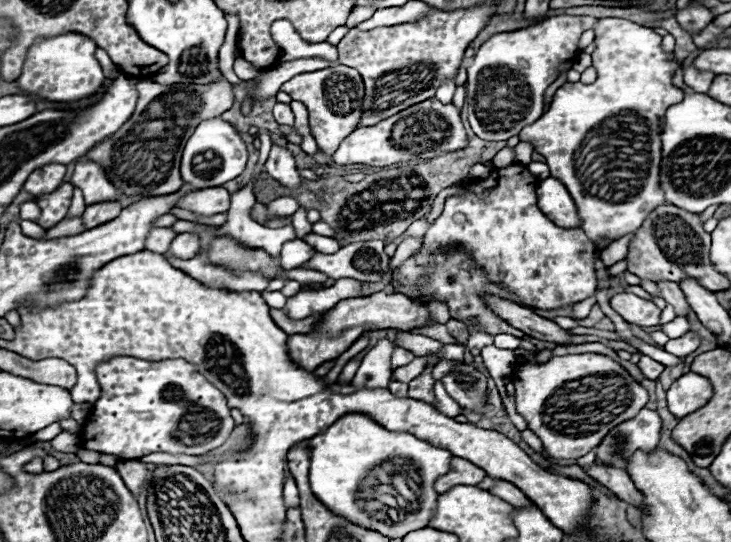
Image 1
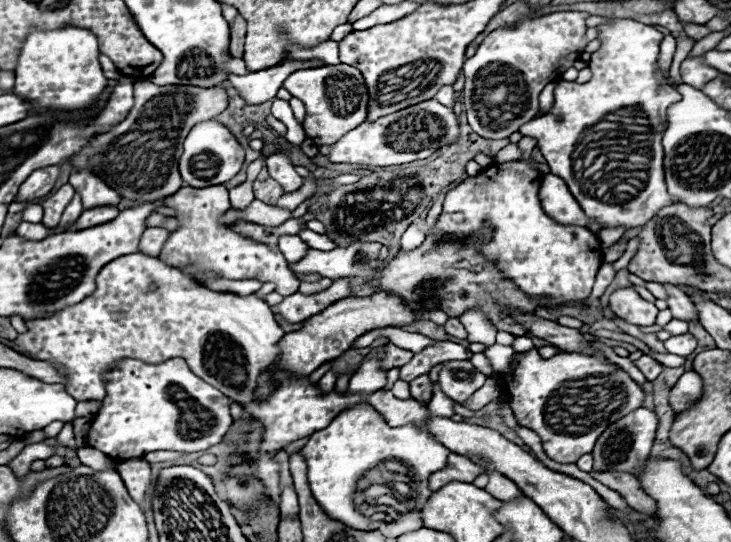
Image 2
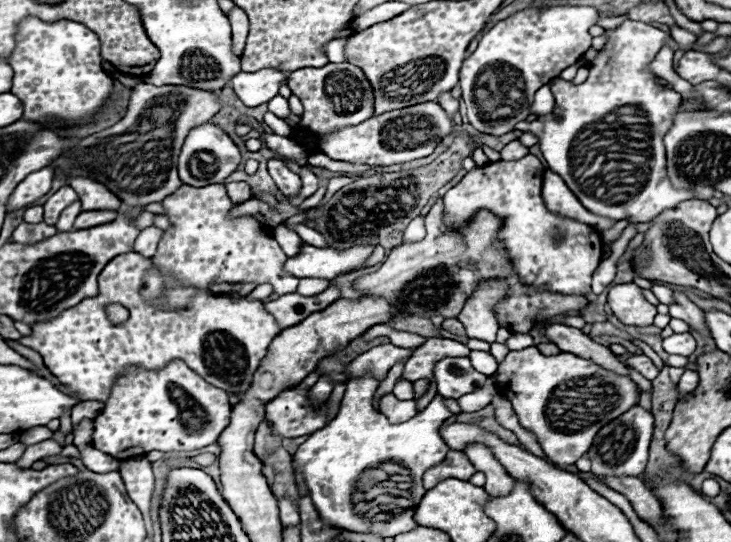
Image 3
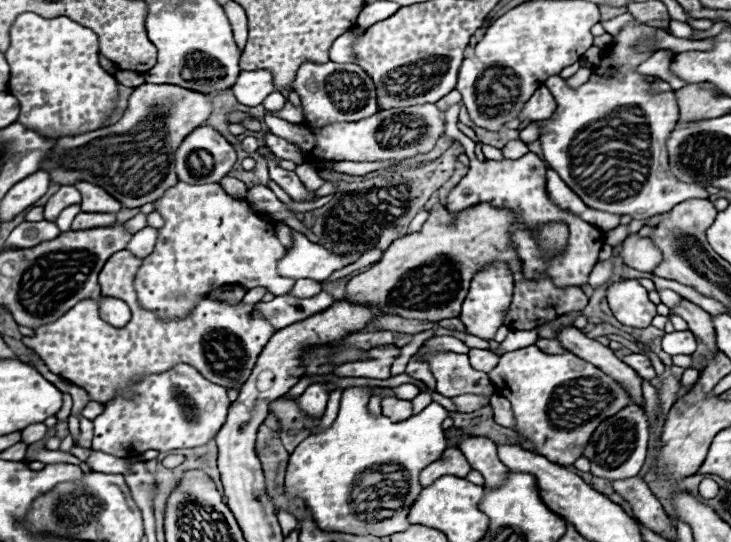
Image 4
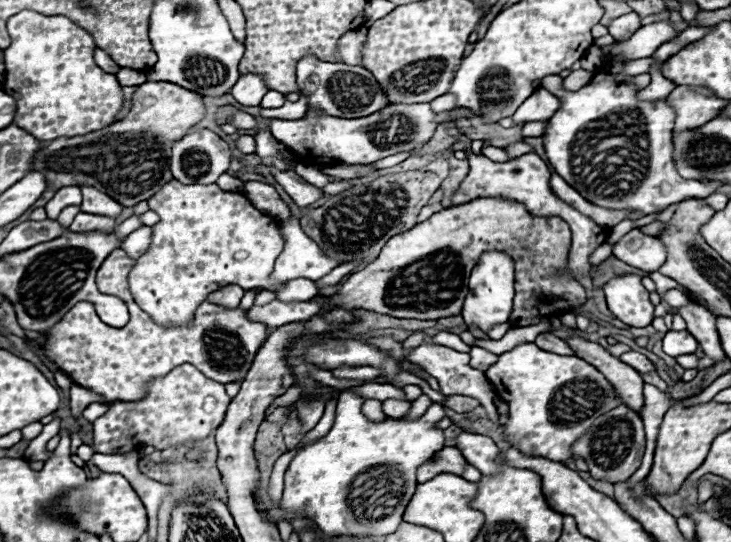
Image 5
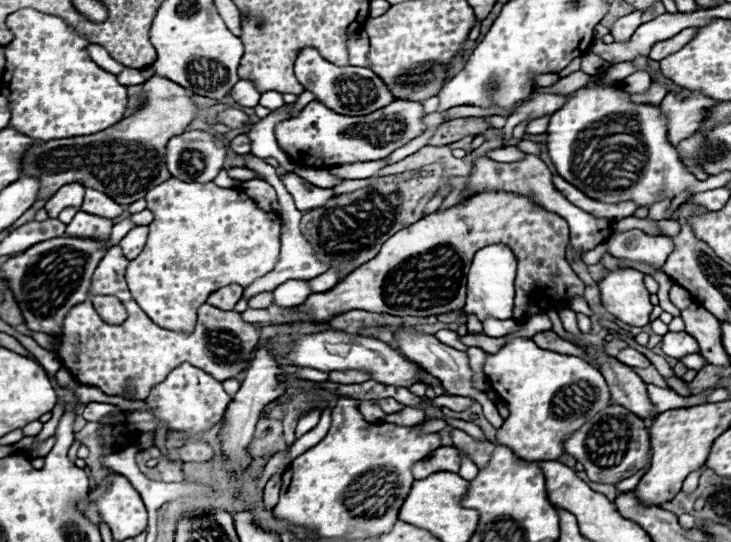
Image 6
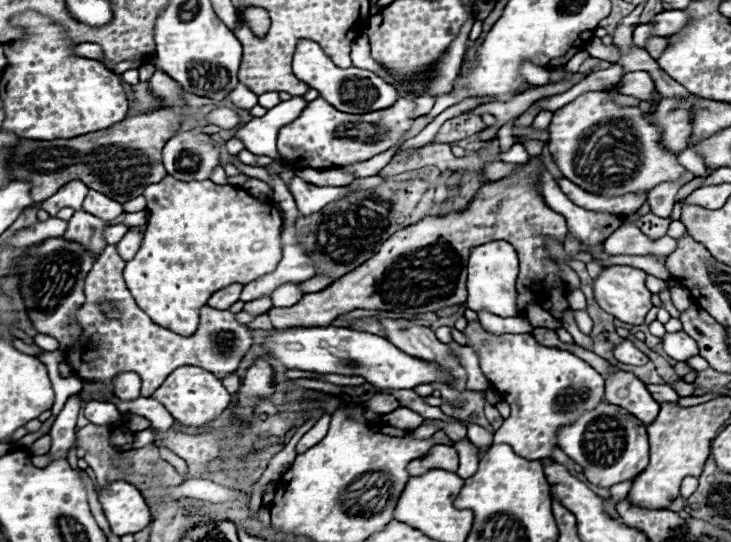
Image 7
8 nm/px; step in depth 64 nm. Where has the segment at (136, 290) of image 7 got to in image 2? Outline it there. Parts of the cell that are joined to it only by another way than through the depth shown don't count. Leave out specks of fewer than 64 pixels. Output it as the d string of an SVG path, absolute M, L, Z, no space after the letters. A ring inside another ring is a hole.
M220 184L216 188L184 186L176 194L168 196L164 204L176 210L174 218L180 222L180 228L176 232L170 232L168 240L162 246L162 252L158 254L158 258L164 260L164 264L172 264L172 268L180 268L184 272L186 268L194 268L196 276L192 278L200 284L204 284L204 276L220 276L226 280L254 278L260 282L274 282L276 292L282 296L290 296L298 290L300 280L288 268L288 262L278 248L270 248L268 244L260 244L252 238L240 236L238 232L232 230L232 226L220 222L224 212L230 210L228 190L224 186Z

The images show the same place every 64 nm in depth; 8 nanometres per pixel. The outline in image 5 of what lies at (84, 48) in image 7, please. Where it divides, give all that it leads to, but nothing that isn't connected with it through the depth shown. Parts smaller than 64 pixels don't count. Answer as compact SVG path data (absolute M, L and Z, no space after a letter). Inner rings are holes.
M96 48L96 52L94 52L94 60L96 60L96 64L98 64L102 70L106 70L106 72L116 74L116 72L120 70L120 66L118 66L104 50L100 50L100 48Z

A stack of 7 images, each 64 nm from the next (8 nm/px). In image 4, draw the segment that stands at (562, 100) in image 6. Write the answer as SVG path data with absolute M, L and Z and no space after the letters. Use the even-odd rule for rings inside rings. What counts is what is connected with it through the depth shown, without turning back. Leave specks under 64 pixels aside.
M540 86L532 94L528 104L524 104L518 120L546 120L548 116L552 116L554 110L556 110L556 100L552 98L546 86Z

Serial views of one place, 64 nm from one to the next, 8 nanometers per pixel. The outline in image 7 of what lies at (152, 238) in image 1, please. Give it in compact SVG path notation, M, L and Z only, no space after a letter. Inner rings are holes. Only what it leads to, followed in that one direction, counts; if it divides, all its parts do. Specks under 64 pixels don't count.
M132 228L124 234L124 238L116 244L118 248L118 254L124 258L124 260L132 260L132 256L138 252L140 248L140 242L142 242L142 232L138 228Z

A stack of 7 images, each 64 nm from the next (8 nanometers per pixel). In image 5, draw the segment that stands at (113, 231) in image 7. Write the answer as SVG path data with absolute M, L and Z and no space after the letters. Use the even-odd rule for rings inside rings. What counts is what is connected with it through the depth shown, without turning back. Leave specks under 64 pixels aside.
M130 216L130 218L126 218L116 230L114 230L114 234L118 236L118 238L124 238L124 236L128 236L130 232L134 232L134 228L140 228L142 226L142 222L138 220L138 216Z

